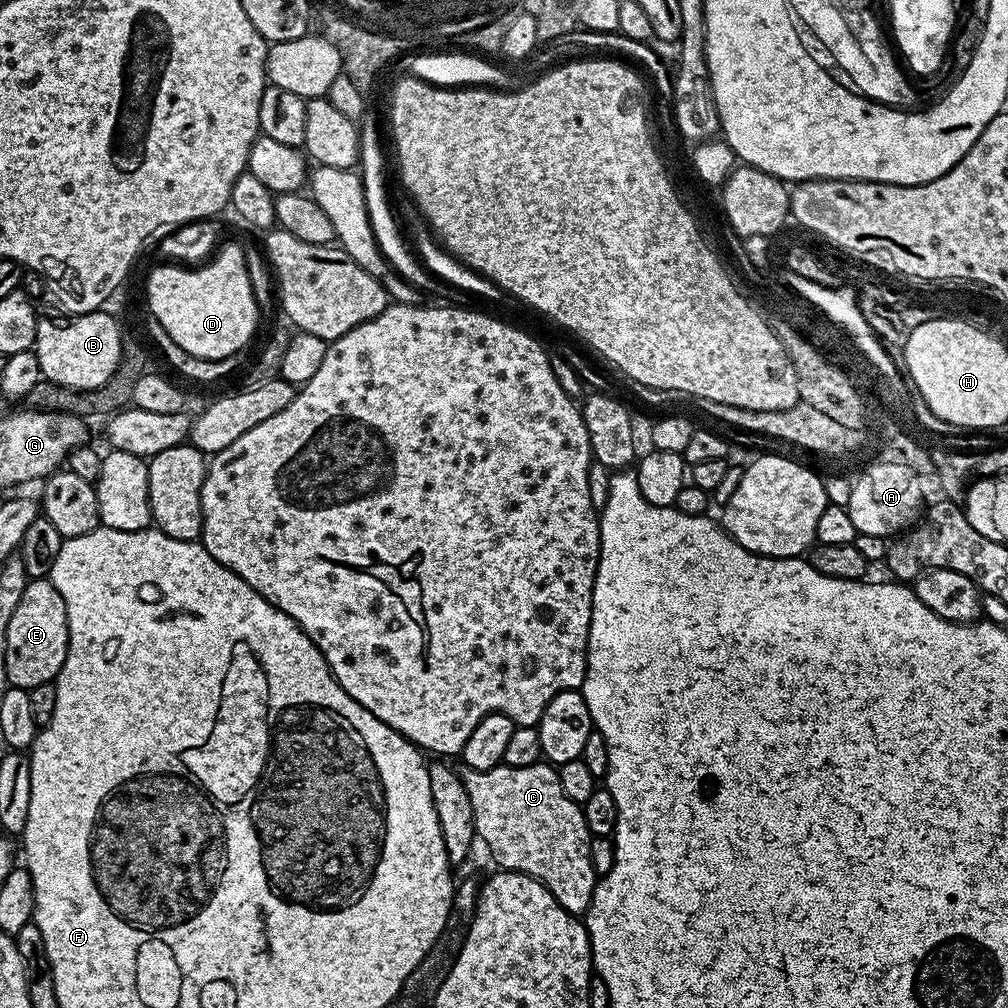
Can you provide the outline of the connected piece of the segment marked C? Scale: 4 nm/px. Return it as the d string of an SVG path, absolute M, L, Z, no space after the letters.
M541 762L521 768L501 766L485 772L469 768L463 778L470 806L474 806L476 835L492 851L499 867L533 876L548 887L567 912L587 912L598 883L590 858L590 833L583 807L566 798L559 771Z

